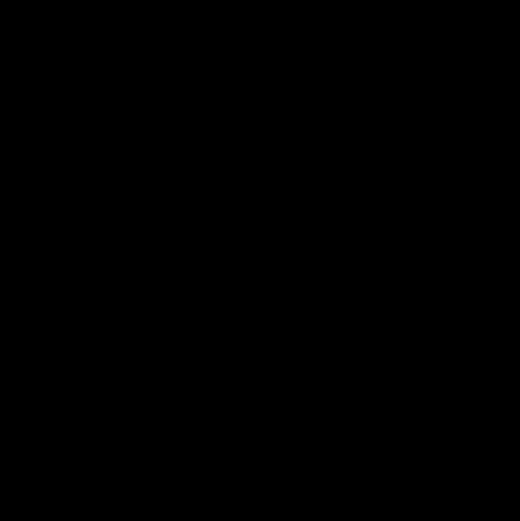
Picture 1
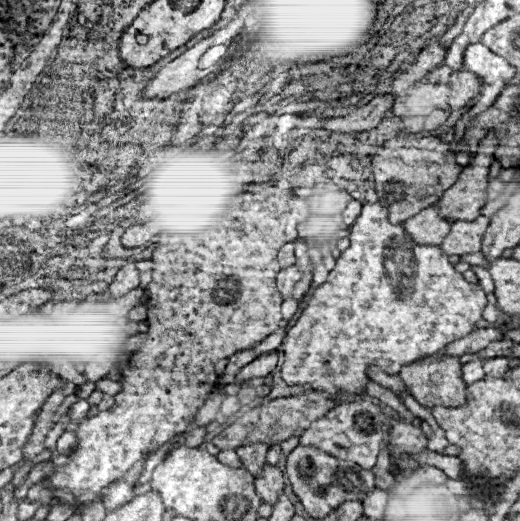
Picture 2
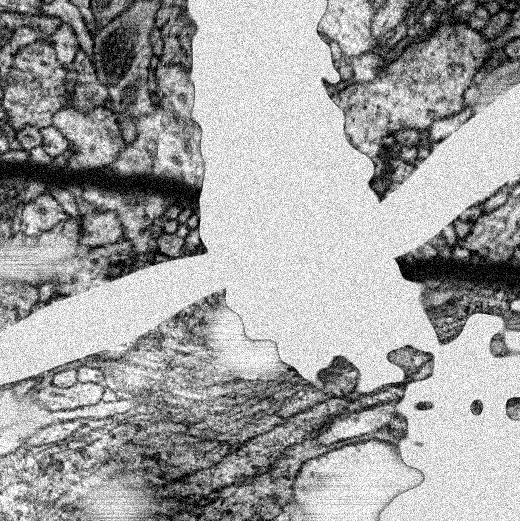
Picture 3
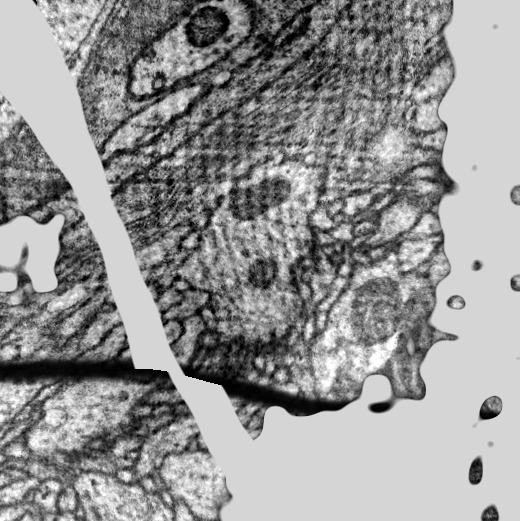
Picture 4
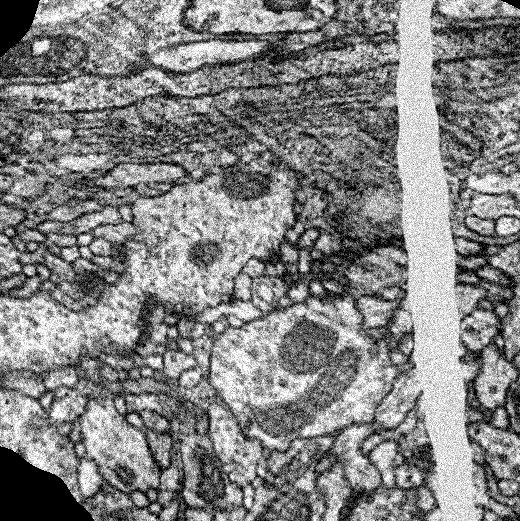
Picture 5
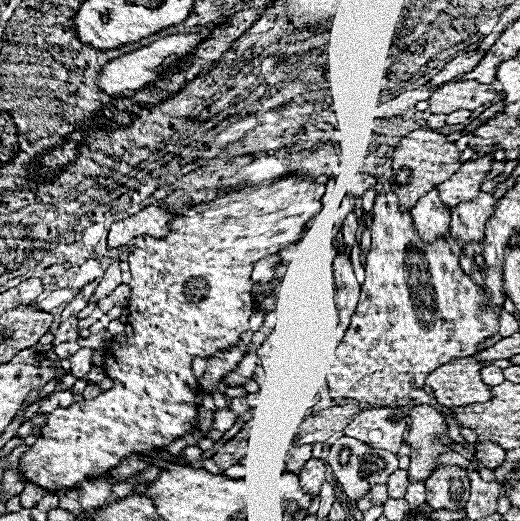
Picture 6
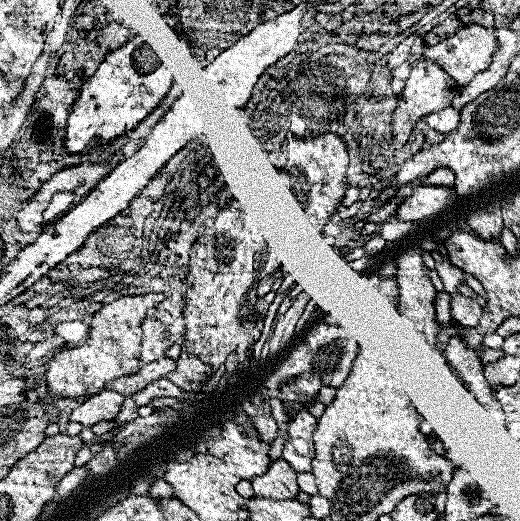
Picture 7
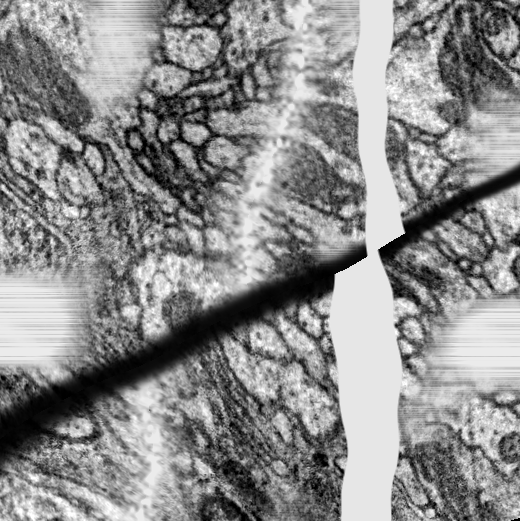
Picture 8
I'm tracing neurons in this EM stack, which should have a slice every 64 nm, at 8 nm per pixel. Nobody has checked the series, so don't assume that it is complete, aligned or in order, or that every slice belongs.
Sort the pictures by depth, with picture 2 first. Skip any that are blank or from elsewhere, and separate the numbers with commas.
2, 6, 3, 5, 4, 8, 7

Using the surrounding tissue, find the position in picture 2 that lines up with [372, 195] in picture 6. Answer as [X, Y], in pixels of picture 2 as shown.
[354, 212]

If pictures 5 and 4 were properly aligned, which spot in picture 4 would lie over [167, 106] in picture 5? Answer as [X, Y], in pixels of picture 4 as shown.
[150, 176]

